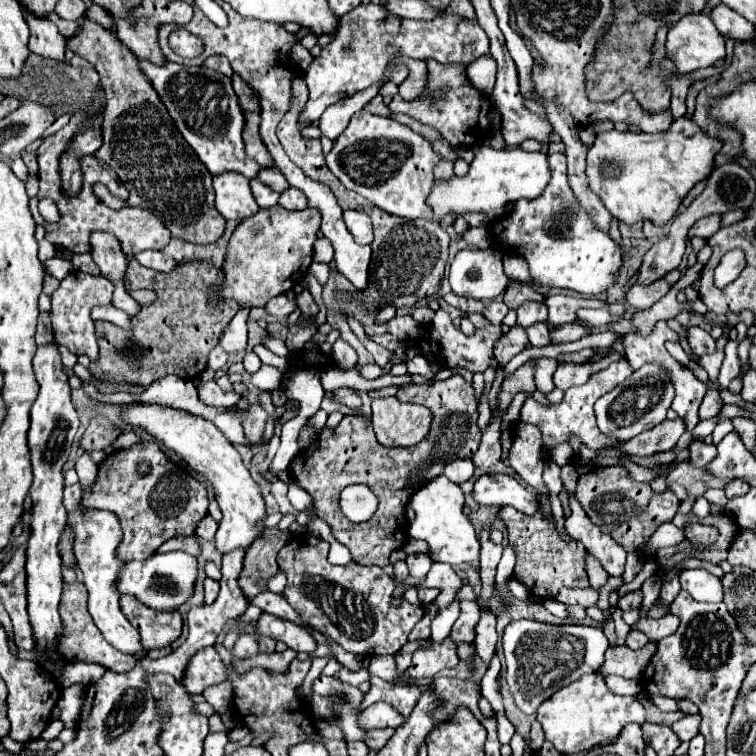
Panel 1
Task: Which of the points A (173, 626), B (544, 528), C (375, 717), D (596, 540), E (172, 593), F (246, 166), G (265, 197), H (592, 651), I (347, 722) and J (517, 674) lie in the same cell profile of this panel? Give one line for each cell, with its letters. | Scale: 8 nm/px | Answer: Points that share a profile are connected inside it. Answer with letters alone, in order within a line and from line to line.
A
B
C
D
E
F
G
H J
I

